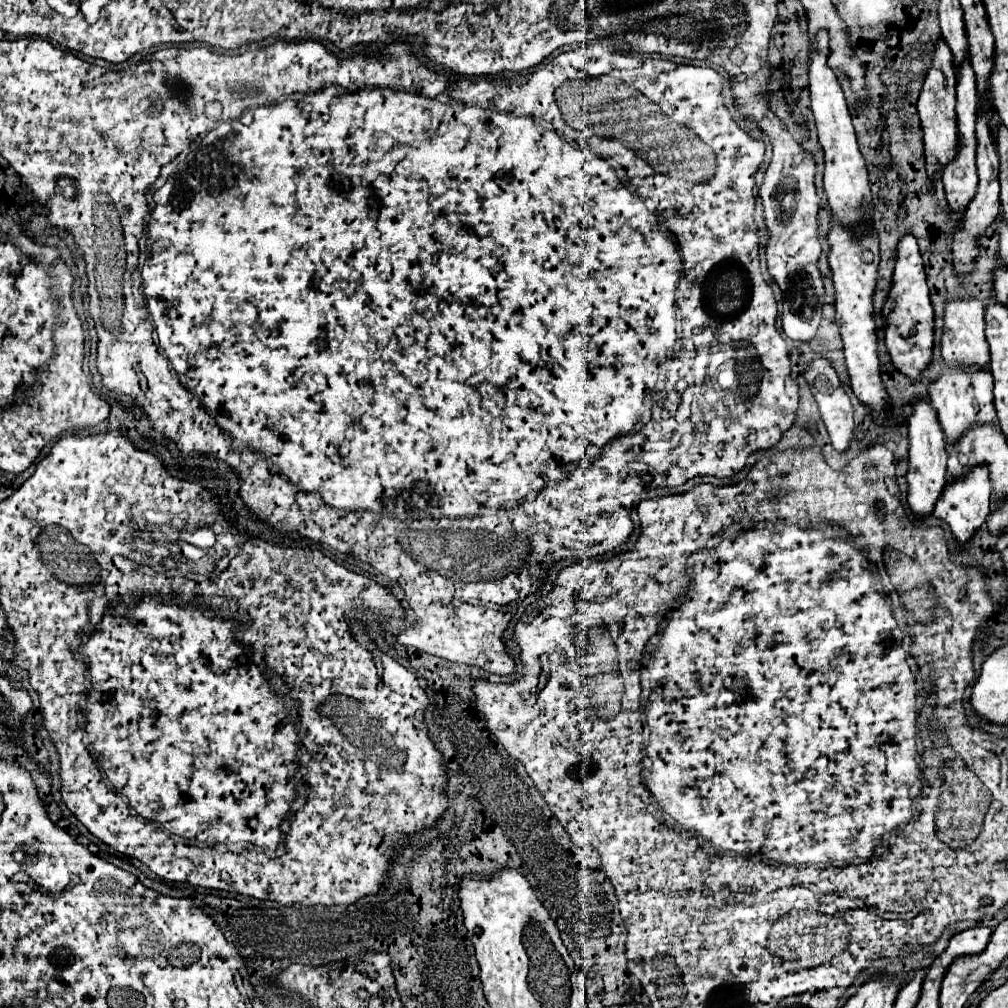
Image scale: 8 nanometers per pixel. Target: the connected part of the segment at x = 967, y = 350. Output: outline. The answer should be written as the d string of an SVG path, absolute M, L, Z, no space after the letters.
M953 297L945 301L945 325L941 335L941 353L943 359L955 365L979 365L987 367L989 363L989 345L985 341L985 305L977 297Z

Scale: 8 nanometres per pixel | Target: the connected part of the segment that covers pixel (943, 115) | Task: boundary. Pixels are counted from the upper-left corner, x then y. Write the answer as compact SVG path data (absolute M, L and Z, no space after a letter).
M937 39L933 49L933 65L925 75L923 89L917 101L917 113L921 119L923 141L925 141L925 157L927 157L927 173L929 177L935 173L937 165L947 165L951 157L957 153L957 117L955 117L955 69L953 69L953 53L943 39Z

